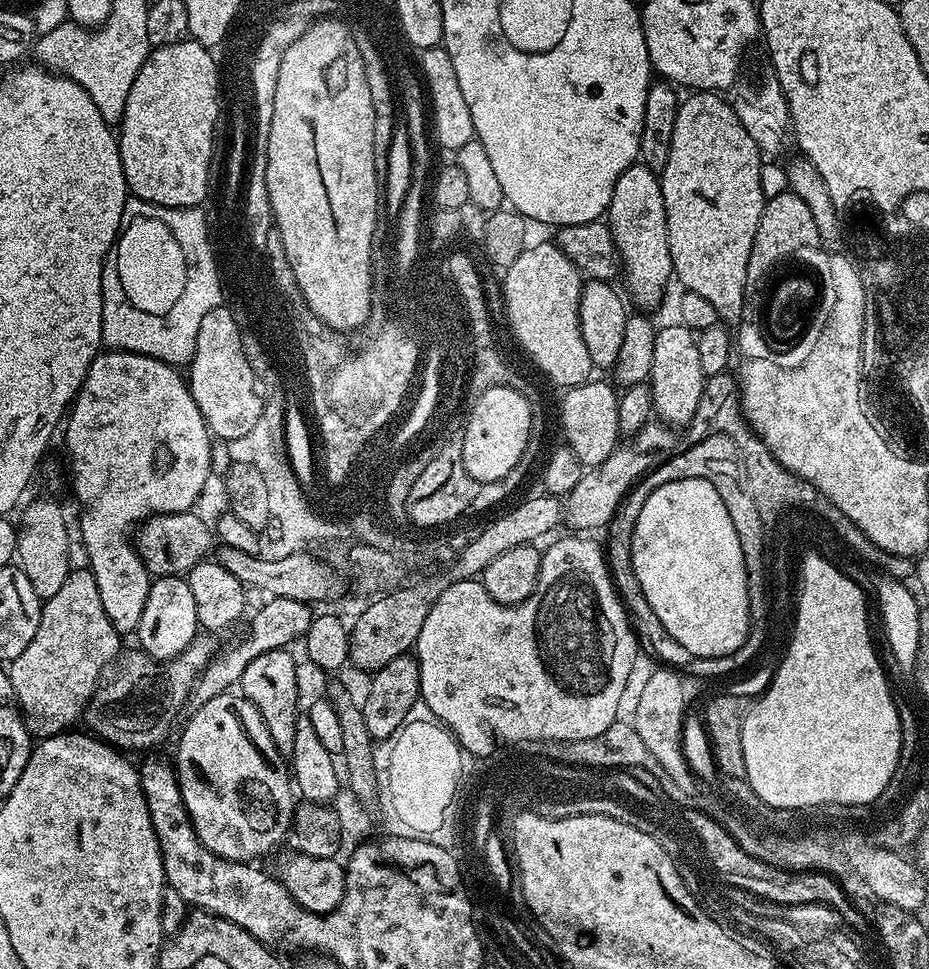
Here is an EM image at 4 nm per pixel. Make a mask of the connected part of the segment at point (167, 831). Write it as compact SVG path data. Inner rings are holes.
M152 756L149 760L139 761L140 785L142 794L146 798L146 810L150 812L150 822L154 826L154 834L158 840L158 850L162 856L164 867L164 883L175 895L179 896L185 905L193 909L209 912L218 918L226 918L234 922L234 926L242 926L254 938L258 938L263 944L276 946L276 943L284 944L288 936L280 932L280 896L282 897L282 885L279 879L267 876L255 863L242 860L227 860L202 846L197 838L196 831L192 829L192 823L188 821L188 811L184 809L180 783L176 777L176 769L158 757Z

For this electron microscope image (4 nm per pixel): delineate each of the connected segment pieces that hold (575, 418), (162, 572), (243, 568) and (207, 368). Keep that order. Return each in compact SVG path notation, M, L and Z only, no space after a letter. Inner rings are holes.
M589 378L583 384L563 389L560 400L560 428L564 431L563 443L585 466L601 464L618 447L616 436L621 433L616 401L618 392L611 383Z
M192 510L158 514L149 516L139 525L134 536L134 547L137 555L140 556L140 561L153 577L179 576L187 574L191 568L201 563L213 551L214 532L205 519L196 515Z
M219 545L214 558L218 564L228 569L230 574L242 581L245 587L260 588L273 597L288 597L305 602L315 602L314 600L319 598L320 592L335 593L337 585L333 573L328 572L319 564L319 555L308 552L301 553L301 555L301 557L268 560L258 558L259 555L255 553L238 550L236 547Z
M231 307L214 308L202 318L188 370L188 389L192 391L194 402L206 422L209 433L217 441L229 442L251 430L262 411L262 406L254 394L254 375L251 374L246 357L242 354L239 330L235 325Z

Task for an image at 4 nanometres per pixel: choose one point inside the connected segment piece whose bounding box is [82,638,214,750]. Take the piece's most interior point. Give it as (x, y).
(130, 710)

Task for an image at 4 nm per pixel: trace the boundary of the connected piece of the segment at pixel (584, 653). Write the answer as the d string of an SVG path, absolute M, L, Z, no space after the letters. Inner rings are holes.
M568 534L572 536L564 536L561 540L556 540L547 549L543 549L540 557L540 569L536 575L536 581L534 582L534 590L529 594L526 599L518 602L517 604L498 604L493 603L492 608L488 608L484 612L484 620L476 620L476 592L478 596L478 584L476 580L463 580L462 582L454 582L446 590L442 590L440 595L432 603L432 608L429 609L426 614L425 621L422 622L422 628L418 630L418 638L414 645L414 655L416 658L416 665L420 668L420 695L419 699L422 701L425 709L431 712L437 720L455 737L456 743L465 753L475 754L477 757L489 756L501 746L520 746L525 742L547 742L550 740L581 740L582 738L594 738L595 736L602 735L610 725L617 723L617 712L620 707L620 699L622 698L622 686L626 686L626 678L630 674L632 669L633 660L637 659L638 650L636 650L636 640L638 641L637 633L634 628L628 625L629 613L626 611L625 605L622 603L615 587L613 577L610 575L609 565L606 563L605 553L592 540L587 540L587 535L584 534Z

